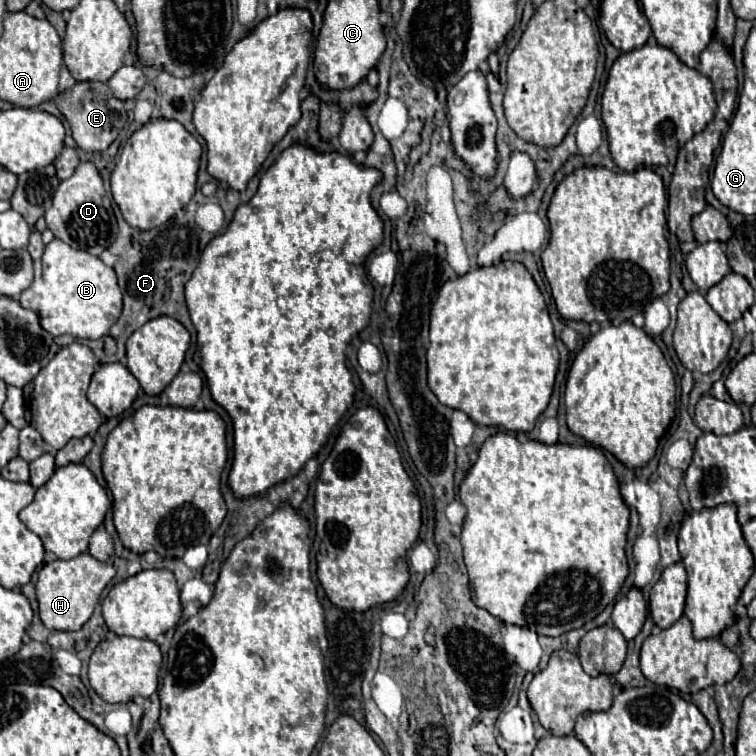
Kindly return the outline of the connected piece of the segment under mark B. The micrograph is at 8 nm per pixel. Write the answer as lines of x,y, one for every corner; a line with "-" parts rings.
54,238
44,256
34,262
34,282
22,292
20,304
34,310
40,326
52,336
70,334
82,340
102,338
122,314
122,292
116,282
116,272
100,258
86,250
74,250
62,240

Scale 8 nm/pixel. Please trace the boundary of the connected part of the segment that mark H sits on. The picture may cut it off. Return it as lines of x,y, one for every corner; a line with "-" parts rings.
88,552
72,558
72,560
52,560
46,562
38,570
36,582
36,598
40,604
40,618
46,628
50,630
78,630
82,628
92,612
94,606
100,602
102,590
114,578
116,570
112,564
94,560

